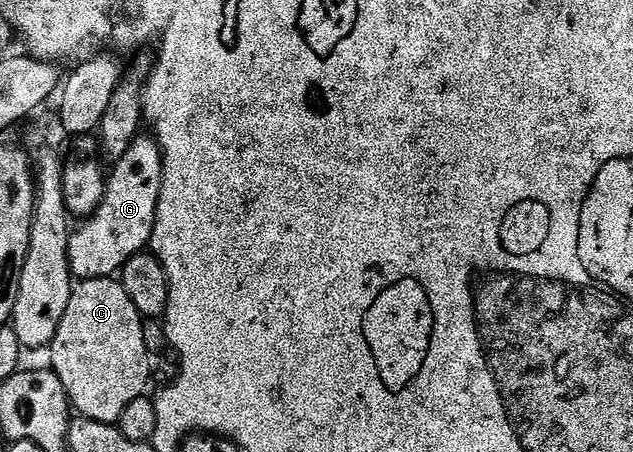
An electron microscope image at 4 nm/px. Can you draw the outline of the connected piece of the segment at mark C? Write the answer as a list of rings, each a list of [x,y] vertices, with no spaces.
[[[117,277],[78,282],[71,289],[68,308],[48,347],[49,365],[64,384],[70,405],[81,417],[117,423],[132,400],[147,393],[150,358],[146,355],[146,330],[142,314],[132,304]]]

